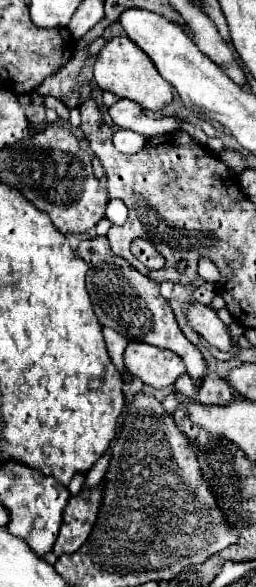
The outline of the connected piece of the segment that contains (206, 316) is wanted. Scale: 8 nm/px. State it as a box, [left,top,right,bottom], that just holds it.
[186,303,230,351]

